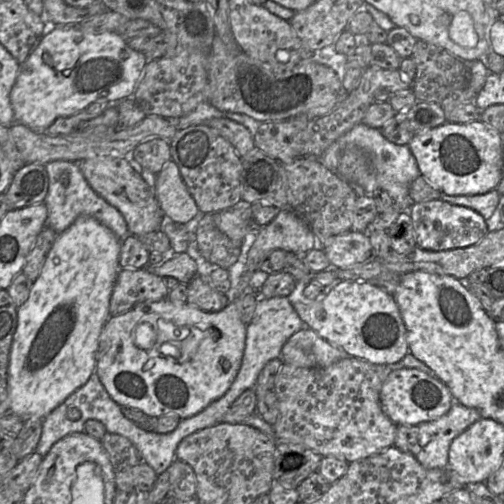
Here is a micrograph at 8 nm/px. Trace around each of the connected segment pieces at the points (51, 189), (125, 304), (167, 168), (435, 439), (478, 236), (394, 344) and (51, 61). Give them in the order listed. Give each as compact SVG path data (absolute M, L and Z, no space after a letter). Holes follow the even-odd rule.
M56 160L48 162L44 166L48 174L48 193L43 202L48 211L46 220L48 227L56 233L61 233L79 216L90 216L109 228L120 240L123 240L129 234L127 223L121 212L90 187L82 174L79 163ZM63 173L68 178L68 185L66 186L59 180Z
M147 266L120 269L110 299L110 317L123 314L142 303L166 299L169 292L163 278L152 273Z
M171 159L156 174L155 196L167 220L184 224L200 216L178 165Z
M454 401L443 416L419 424L419 452L416 460L426 469L444 469L455 437L481 419L480 410Z
M441 199L413 203L408 213L415 232L416 246L424 250L465 248L478 243L489 232L481 214L471 208L454 205Z
M343 280L333 283L324 297L314 300L312 303L292 304L294 310L317 335L343 350L348 356L358 358L376 365L395 364L400 362L409 352L406 330L403 324L399 307L393 295L390 295L377 286L367 282L368 280Z
M46 21L44 35L26 61L20 64L18 77L10 92L15 121L34 132L43 132L57 118L74 115L96 101L108 101L112 104L131 98L146 63L144 53L131 49L118 33L91 33L82 30L78 25L55 26Z

